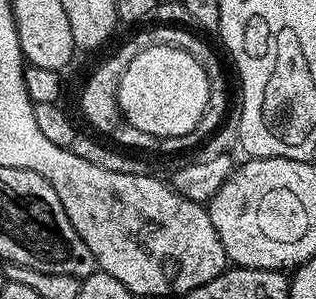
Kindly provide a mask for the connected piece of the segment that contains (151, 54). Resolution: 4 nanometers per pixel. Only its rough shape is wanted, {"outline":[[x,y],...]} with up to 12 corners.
{"outline":[[149,46],[124,68],[132,128],[188,136],[208,76],[188,52]]}

